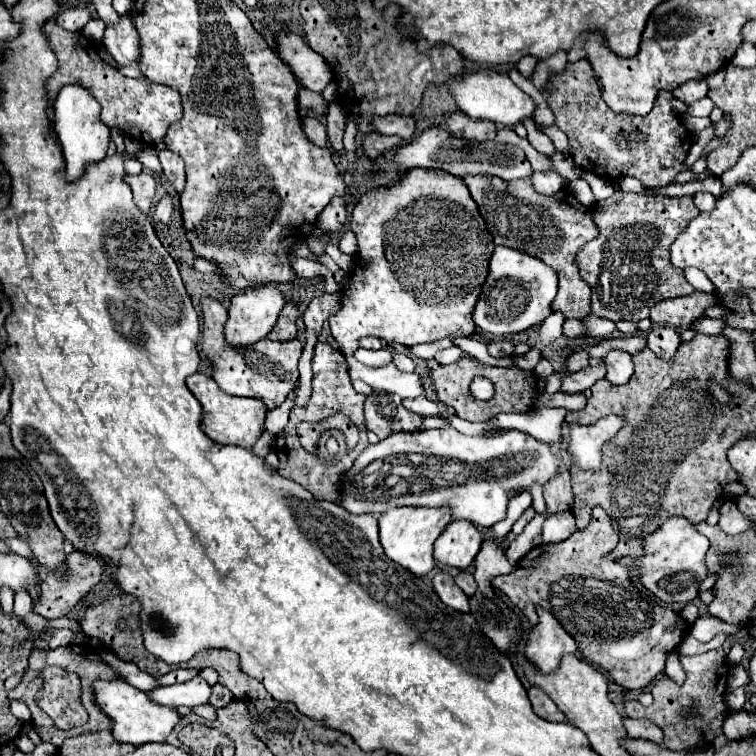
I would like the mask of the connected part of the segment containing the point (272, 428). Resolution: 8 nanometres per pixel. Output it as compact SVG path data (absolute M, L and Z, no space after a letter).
M299 384L295 386L295 390L291 390L287 394L286 400L281 406L269 410L265 419L265 429L273 435L281 433L289 421L289 414L294 405L294 399L297 396L297 388Z

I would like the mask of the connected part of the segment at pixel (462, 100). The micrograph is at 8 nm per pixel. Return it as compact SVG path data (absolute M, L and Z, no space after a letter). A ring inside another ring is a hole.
M479 70L465 78L451 78L449 86L451 86L451 94L457 106L461 108L461 112L465 112L467 116L475 120L491 120L495 124L515 126L523 118L533 116L537 108L535 100L529 98L521 88L517 88L507 74L499 74L495 70Z

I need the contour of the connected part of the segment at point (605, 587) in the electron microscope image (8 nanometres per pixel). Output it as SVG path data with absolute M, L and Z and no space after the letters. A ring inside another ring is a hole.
M595 506L593 518L587 528L575 530L567 540L559 544L543 544L531 548L517 562L511 574L497 576L491 584L493 588L501 590L531 620L531 624L537 622L535 606L543 606L545 610L549 610L561 622L561 626L575 638L583 658L601 666L625 690L635 692L647 688L665 670L667 654L681 644L683 636L689 630L689 624L673 608L667 608L659 604L653 596L639 592L631 584L627 568L621 568L617 562L609 562L603 558L617 546L617 542L619 536L611 526L609 516L603 512L603 508Z

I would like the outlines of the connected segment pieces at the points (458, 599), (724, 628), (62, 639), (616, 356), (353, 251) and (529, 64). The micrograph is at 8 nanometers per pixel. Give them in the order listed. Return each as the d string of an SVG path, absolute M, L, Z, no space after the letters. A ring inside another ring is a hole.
M437 572L433 576L433 588L435 588L437 596L443 600L443 604L455 608L457 612L469 612L469 598L453 582L453 576L449 576L447 572Z
M701 616L693 626L691 626L691 634L699 640L699 642L709 642L711 638L715 638L717 634L725 634L725 636L733 636L741 628L735 624L729 624L713 618L713 616Z
M57 630L53 636L51 636L51 642L49 646L51 648L59 648L59 646L69 646L73 640L73 632L71 630Z
M611 350L605 358L605 368L607 368L607 380L611 384L627 384L627 380L631 378L633 374L633 360L631 360L631 354L623 352L623 350Z
M348 229L346 230L341 237L339 242L339 249L350 256L356 256L358 252L358 245L355 233Z
M525 56L525 58L521 58L521 60L517 62L517 70L521 72L523 78L531 78L535 66L537 66L537 60L535 60L533 56Z

